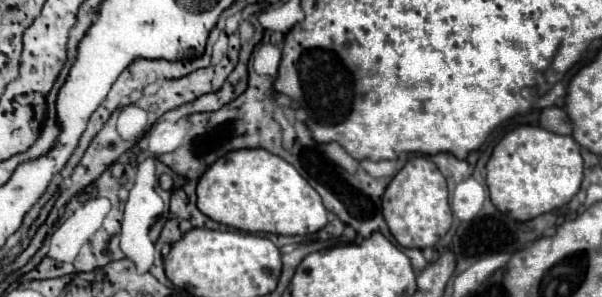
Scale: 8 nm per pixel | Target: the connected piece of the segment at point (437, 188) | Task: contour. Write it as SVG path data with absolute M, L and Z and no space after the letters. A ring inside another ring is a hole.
M423 156L407 160L407 164L393 176L389 186L385 188L381 206L393 238L405 248L433 246L441 236L445 236L453 220L447 200L445 178L439 168Z

